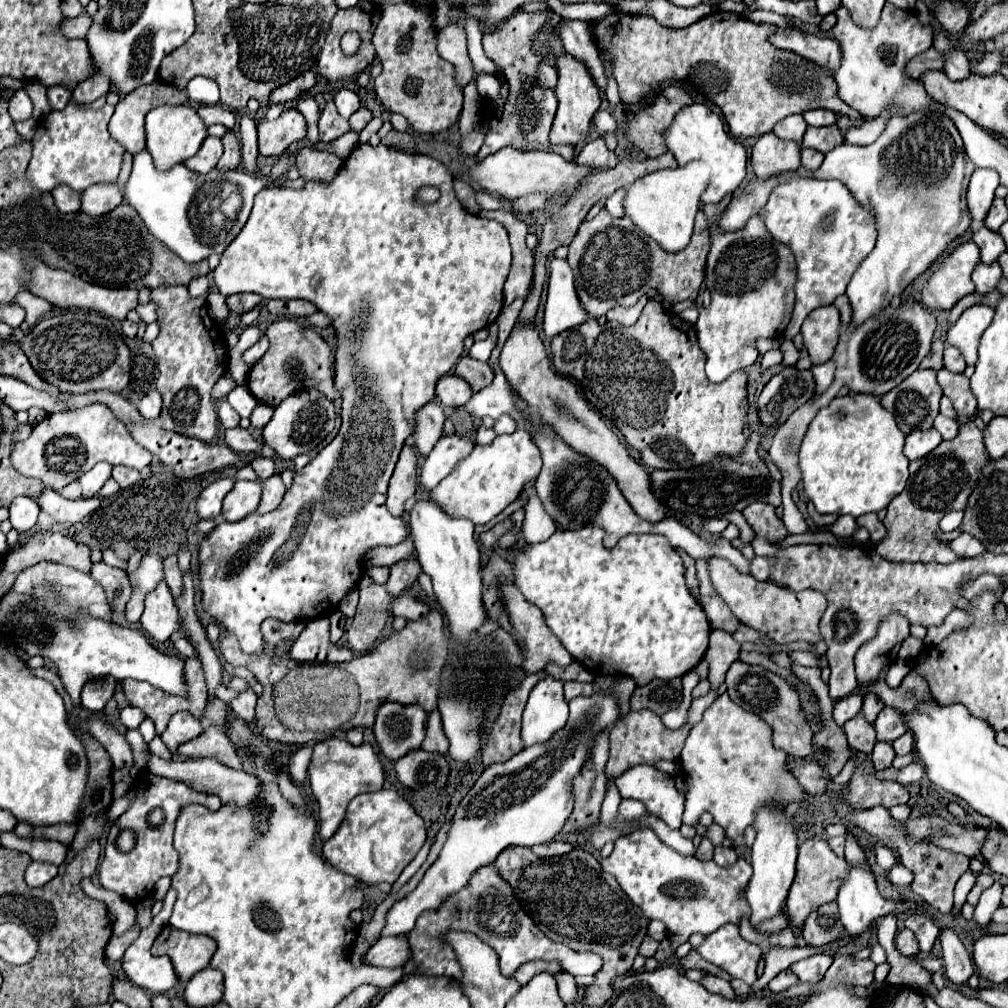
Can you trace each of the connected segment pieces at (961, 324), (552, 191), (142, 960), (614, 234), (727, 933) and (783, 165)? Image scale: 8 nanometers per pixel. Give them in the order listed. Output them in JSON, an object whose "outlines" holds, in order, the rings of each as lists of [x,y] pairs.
{"outlines":[[[[973,305],[949,327],[947,331],[947,343],[957,347],[967,365],[977,363],[977,343],[983,335],[983,331],[993,321],[993,309],[987,305]]],[[[505,147],[489,157],[485,157],[481,163],[475,163],[475,167],[469,171],[471,177],[489,193],[499,193],[501,197],[519,199],[533,193],[547,195],[547,201],[553,201],[555,197],[571,197],[575,191],[585,183],[585,179],[593,173],[597,173],[595,167],[577,165],[575,161],[567,161],[557,153],[545,153],[545,151],[519,151],[513,147]]],[[[173,887],[167,891],[167,895],[165,895],[165,899],[163,899],[163,909],[161,909],[161,913],[157,915],[157,917],[153,917],[151,924],[149,925],[149,929],[141,929],[141,935],[133,941],[133,945],[125,951],[125,955],[123,955],[123,971],[125,971],[125,975],[129,977],[129,981],[131,983],[135,983],[137,987],[141,987],[141,989],[147,989],[147,991],[151,991],[151,993],[155,993],[155,995],[159,995],[159,993],[165,993],[165,991],[169,991],[171,987],[175,987],[175,983],[177,983],[177,975],[175,975],[175,971],[173,971],[173,965],[171,965],[171,961],[167,959],[167,957],[153,957],[151,955],[151,941],[156,939],[164,926],[168,924],[169,915],[171,915],[171,909],[173,909],[173,903],[175,903],[175,891],[173,891]]],[[[601,209],[595,219],[583,221],[569,245],[569,265],[575,273],[577,295],[591,319],[607,315],[615,305],[631,307],[649,289],[657,289],[663,301],[679,303],[695,299],[703,281],[705,259],[709,253],[709,231],[703,211],[697,213],[695,231],[689,245],[679,253],[667,253],[657,247],[629,217],[613,219],[607,209]]],[[[727,923],[715,933],[707,935],[705,943],[697,949],[703,959],[725,969],[735,979],[741,979],[749,985],[757,981],[757,961],[761,949],[739,935],[737,925]]],[[[775,133],[761,135],[751,153],[751,165],[759,179],[767,179],[777,173],[797,171],[801,167],[801,145],[779,139]]]]}

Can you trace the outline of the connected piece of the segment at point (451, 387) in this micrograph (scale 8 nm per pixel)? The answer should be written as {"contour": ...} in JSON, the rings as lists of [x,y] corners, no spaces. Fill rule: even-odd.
{"contour":[[[445,375],[437,383],[437,397],[443,405],[461,407],[473,397],[473,391],[469,383],[465,383],[465,379],[461,379],[459,375]]]}

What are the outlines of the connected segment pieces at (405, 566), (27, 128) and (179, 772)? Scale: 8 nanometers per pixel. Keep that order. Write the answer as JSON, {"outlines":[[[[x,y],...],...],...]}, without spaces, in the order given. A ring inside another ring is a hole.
{"outlines":[[[[403,559],[397,561],[395,565],[391,565],[391,575],[385,584],[387,593],[396,598],[417,579],[417,575],[421,573],[421,565],[417,563],[417,559]]],[[[33,118],[27,121],[14,123],[16,131],[22,135],[26,140],[31,141],[35,135],[37,128],[37,121]]],[[[147,751],[147,771],[151,771],[153,775],[159,775],[159,777],[187,783],[187,787],[191,787],[195,791],[217,795],[223,805],[235,803],[237,807],[251,807],[251,803],[257,801],[257,795],[261,791],[261,781],[255,775],[223,767],[217,759],[185,759],[185,761],[171,759],[171,761],[165,761],[157,755],[153,755],[151,751]]]]}

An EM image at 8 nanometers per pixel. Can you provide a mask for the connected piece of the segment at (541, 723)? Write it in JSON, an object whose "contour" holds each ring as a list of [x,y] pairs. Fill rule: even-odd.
{"contour":[[[547,675],[541,679],[527,701],[521,737],[525,747],[547,741],[567,721],[569,707],[563,699],[563,681]]]}

